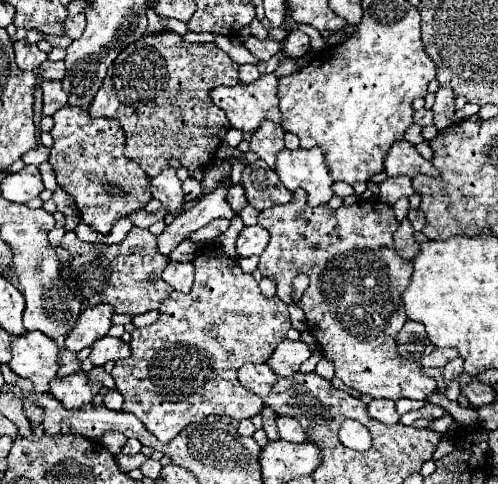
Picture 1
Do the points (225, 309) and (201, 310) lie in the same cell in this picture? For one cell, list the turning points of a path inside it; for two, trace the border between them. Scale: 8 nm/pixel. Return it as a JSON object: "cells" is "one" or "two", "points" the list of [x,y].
{"cells":"one","points":[[212,307]]}

